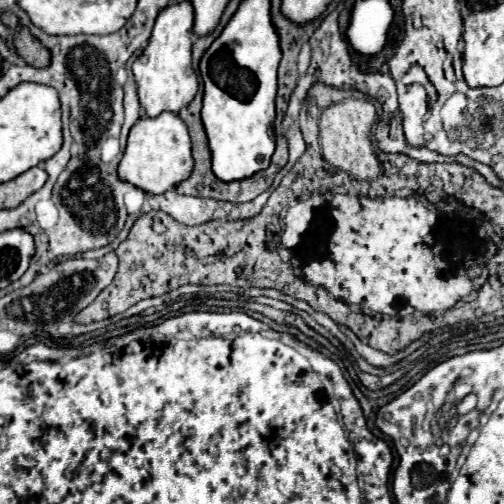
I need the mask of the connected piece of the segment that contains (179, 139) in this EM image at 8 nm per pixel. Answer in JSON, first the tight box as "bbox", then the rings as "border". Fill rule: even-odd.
{"bbox":[118,113,194,193],"border":[[[160,113],[158,117],[138,119],[130,133],[124,157],[118,167],[118,175],[122,181],[128,181],[140,187],[146,193],[164,193],[192,173],[194,159],[190,151],[190,135],[184,119],[178,113]]]}

